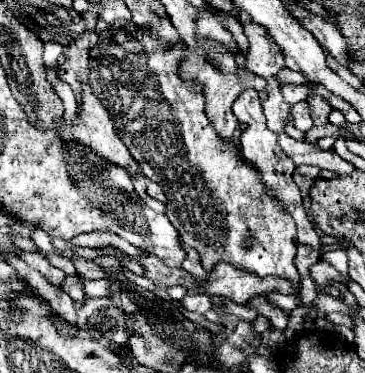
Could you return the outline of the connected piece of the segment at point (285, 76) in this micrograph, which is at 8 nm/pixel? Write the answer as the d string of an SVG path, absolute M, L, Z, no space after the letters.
M283 68L277 76L279 76L279 82L283 82L283 84L305 84L307 82L307 78L303 78L303 74L291 72L287 68Z

